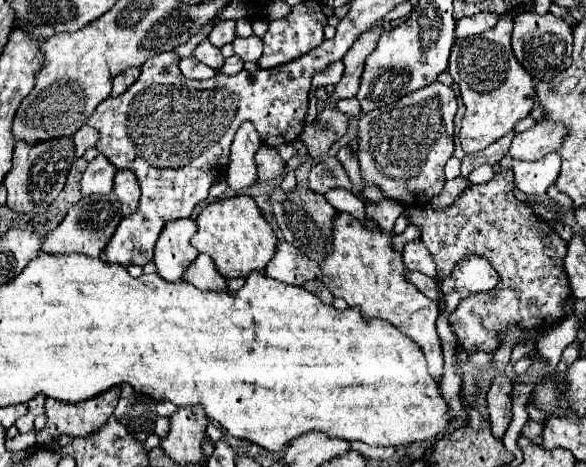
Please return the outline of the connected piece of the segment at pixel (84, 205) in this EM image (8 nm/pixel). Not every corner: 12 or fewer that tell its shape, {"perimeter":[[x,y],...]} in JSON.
{"perimeter":[[89,195],[43,237],[43,253],[99,257],[121,221],[117,197]]}

